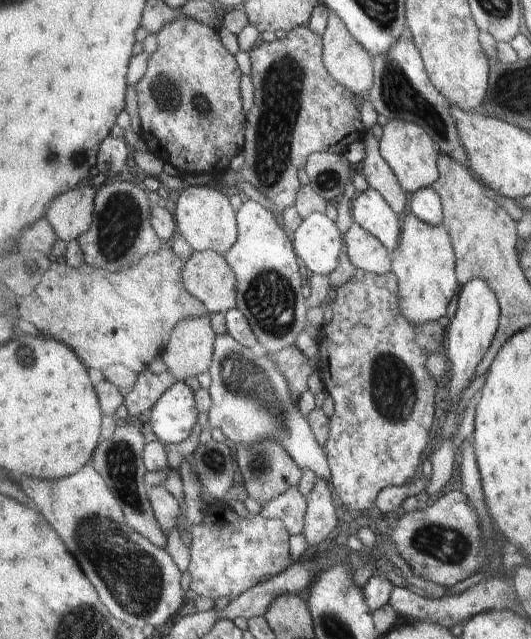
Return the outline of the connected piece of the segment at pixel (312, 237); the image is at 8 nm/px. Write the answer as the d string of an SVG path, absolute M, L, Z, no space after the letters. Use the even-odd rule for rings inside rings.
M313 213L292 233L292 240L309 274L328 276L338 269L345 242L340 229L328 215Z

